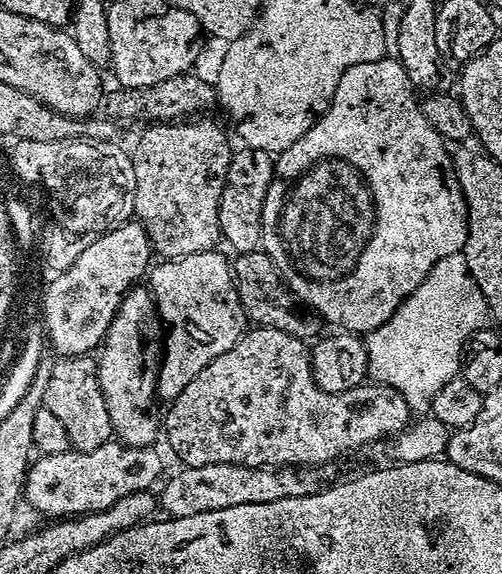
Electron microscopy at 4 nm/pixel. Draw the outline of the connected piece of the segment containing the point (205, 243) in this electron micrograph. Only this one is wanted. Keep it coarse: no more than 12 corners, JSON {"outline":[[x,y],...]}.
{"outline":[[208,119],[147,126],[134,215],[163,260],[215,250],[233,152]]}

